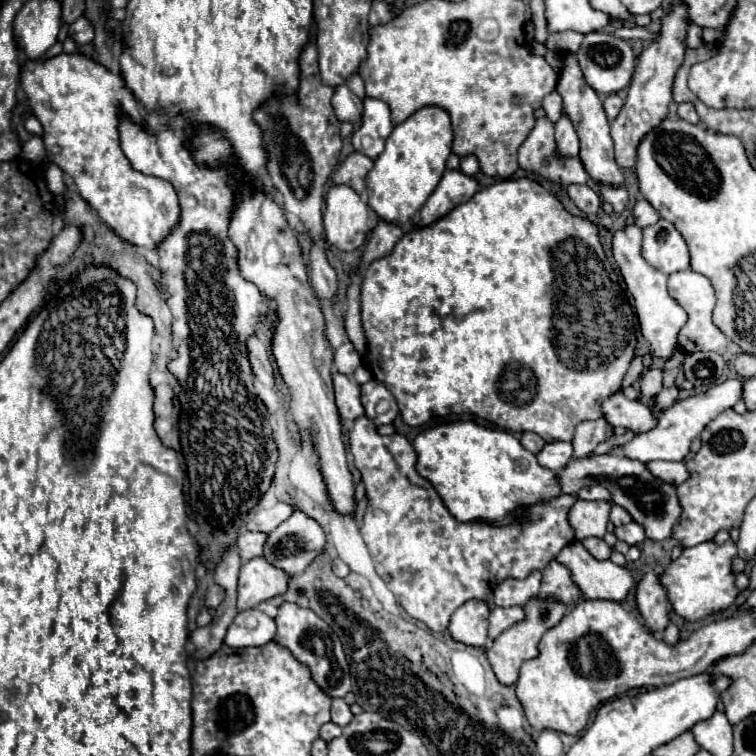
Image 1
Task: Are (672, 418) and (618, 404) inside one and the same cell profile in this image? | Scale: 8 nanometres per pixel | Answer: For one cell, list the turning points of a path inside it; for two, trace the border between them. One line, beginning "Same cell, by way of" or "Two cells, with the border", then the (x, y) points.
Two cells, with the border (634, 434), (640, 432), (647, 432), (649, 431), (649, 429), (652, 429), (657, 424), (657, 415)

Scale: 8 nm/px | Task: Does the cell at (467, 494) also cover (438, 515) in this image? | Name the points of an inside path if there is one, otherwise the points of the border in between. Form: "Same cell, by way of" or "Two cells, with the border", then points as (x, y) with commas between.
Two cells, with the border (424, 477), (435, 488), (449, 513), (457, 521), (486, 521), (493, 525)

